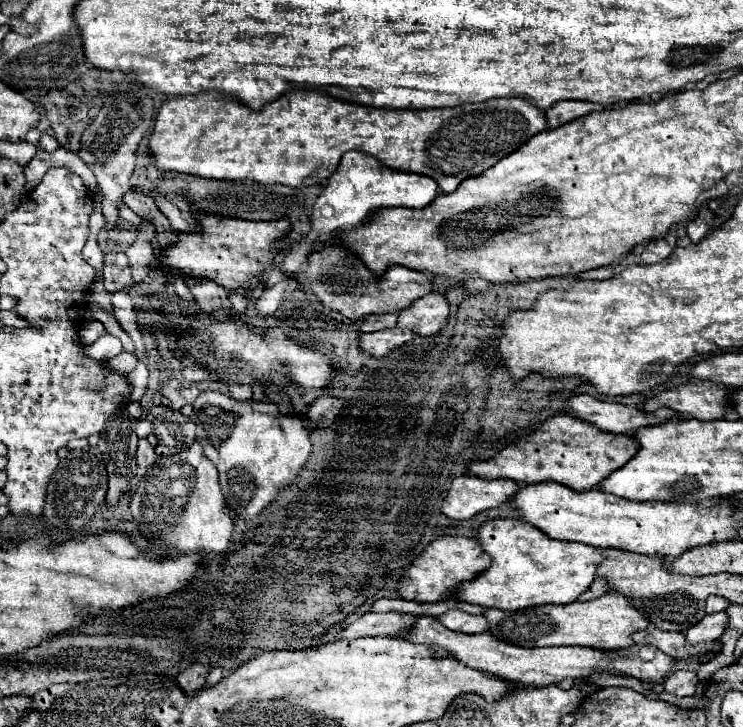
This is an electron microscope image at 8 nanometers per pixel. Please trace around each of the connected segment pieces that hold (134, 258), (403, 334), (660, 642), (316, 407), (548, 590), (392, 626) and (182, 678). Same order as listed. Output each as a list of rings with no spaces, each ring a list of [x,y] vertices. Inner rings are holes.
[[[142,223],[144,227],[138,233],[138,239],[134,241],[134,245],[126,251],[128,259],[130,259],[130,267],[132,267],[132,279],[140,283],[146,279],[148,269],[154,263],[154,251],[150,241],[154,239],[154,227],[150,223]]]
[[[382,329],[382,331],[374,331],[374,333],[362,333],[360,335],[360,347],[376,357],[386,355],[392,347],[408,343],[414,337],[414,333],[410,329],[402,331],[402,329]]]
[[[654,627],[644,629],[644,631],[634,631],[632,641],[636,645],[648,645],[650,643],[674,659],[692,659],[700,653],[708,653],[708,651],[716,653],[722,649],[720,641],[714,641],[708,647],[706,645],[698,645],[698,647],[686,645],[686,639],[682,633],[668,633],[668,631],[660,631]]]
[[[322,395],[314,403],[308,405],[306,415],[308,415],[308,419],[310,419],[310,423],[314,427],[326,429],[326,427],[330,427],[334,423],[334,419],[340,413],[342,405],[344,405],[344,399],[338,399],[334,395]]]
[[[490,519],[482,523],[478,529],[478,543],[492,559],[490,569],[484,569],[470,581],[462,581],[450,597],[486,609],[516,611],[548,603],[572,603],[590,587],[596,575],[596,565],[604,559],[604,553],[596,547],[550,539],[520,519]]]
[[[364,613],[352,625],[344,627],[336,639],[358,639],[358,637],[374,637],[374,635],[398,635],[404,627],[412,625],[412,615],[408,613]]]
[[[194,661],[194,663],[190,663],[190,667],[186,671],[182,671],[176,677],[176,681],[180,683],[180,687],[186,693],[194,693],[206,683],[206,677],[208,677],[208,667],[204,663],[200,663],[200,661]]]

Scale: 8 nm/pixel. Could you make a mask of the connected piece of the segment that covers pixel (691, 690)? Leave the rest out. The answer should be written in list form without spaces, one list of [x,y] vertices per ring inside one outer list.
[[[674,671],[670,677],[664,679],[664,691],[676,697],[688,697],[696,693],[698,677],[694,671]]]

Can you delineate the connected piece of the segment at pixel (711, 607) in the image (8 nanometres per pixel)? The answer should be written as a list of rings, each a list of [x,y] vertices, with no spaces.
[[[710,595],[708,601],[706,601],[706,613],[718,613],[722,609],[726,609],[726,601],[724,597],[718,597],[718,595]]]

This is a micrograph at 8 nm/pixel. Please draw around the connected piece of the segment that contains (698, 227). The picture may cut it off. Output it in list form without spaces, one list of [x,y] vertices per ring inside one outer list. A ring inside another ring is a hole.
[[[700,217],[694,219],[694,221],[690,221],[690,223],[686,225],[686,229],[688,229],[688,237],[692,239],[692,243],[702,241],[702,239],[712,231],[712,227],[710,227],[708,223],[704,223]]]

